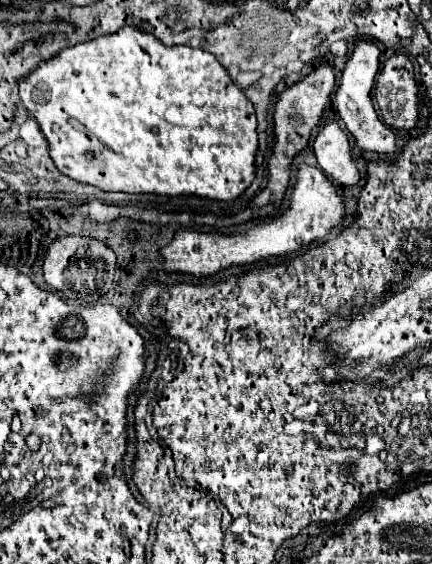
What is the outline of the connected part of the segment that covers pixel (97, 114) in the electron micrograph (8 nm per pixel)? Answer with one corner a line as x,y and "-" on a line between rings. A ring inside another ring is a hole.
132,25
122,27
116,33
96,37
86,43
78,43
72,47
62,49
62,53
42,61
38,69
32,69
20,83
20,99
26,105
26,109
34,115
34,119
40,125
40,131
44,133
50,149
50,157
54,165
68,177
94,185
104,191
126,191
126,193
160,193
160,195
198,195
208,199
220,199
220,201
232,201
240,197
246,187
254,181
254,157
258,149
258,135
256,135
256,115
254,107
250,105
248,97
242,89
236,87
236,83
228,77
226,69
216,61
216,57
204,49
192,49
186,45
174,45
166,47
162,41
158,41
150,33
142,33
134,29

